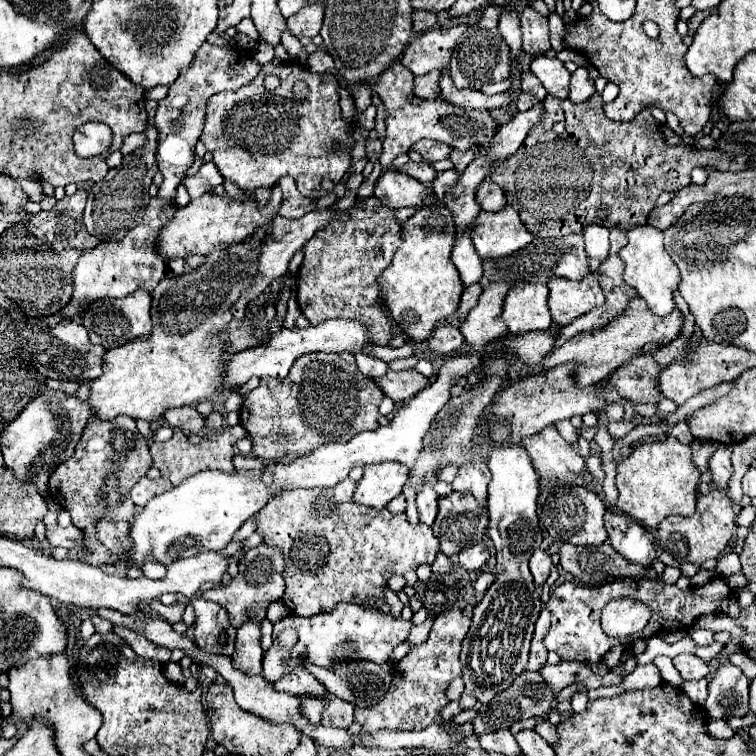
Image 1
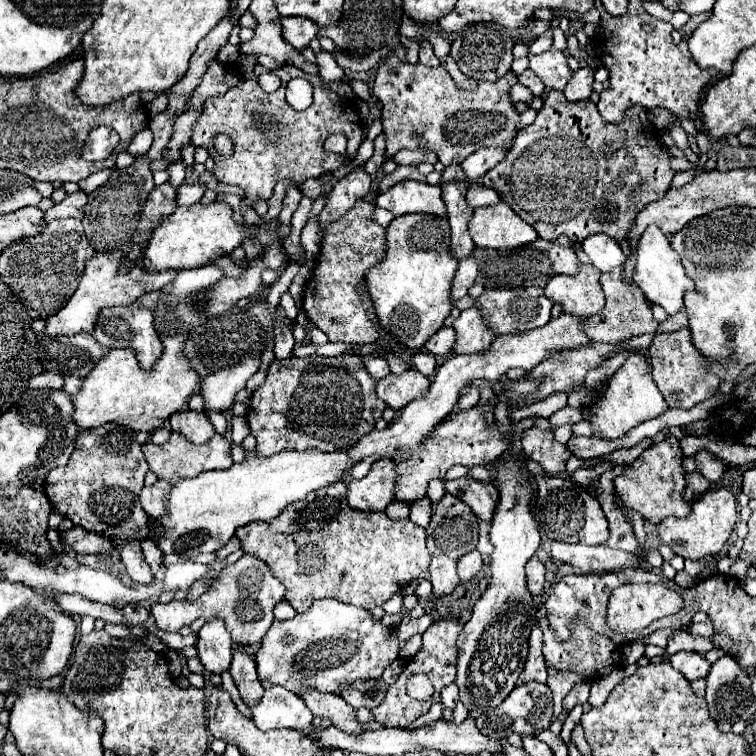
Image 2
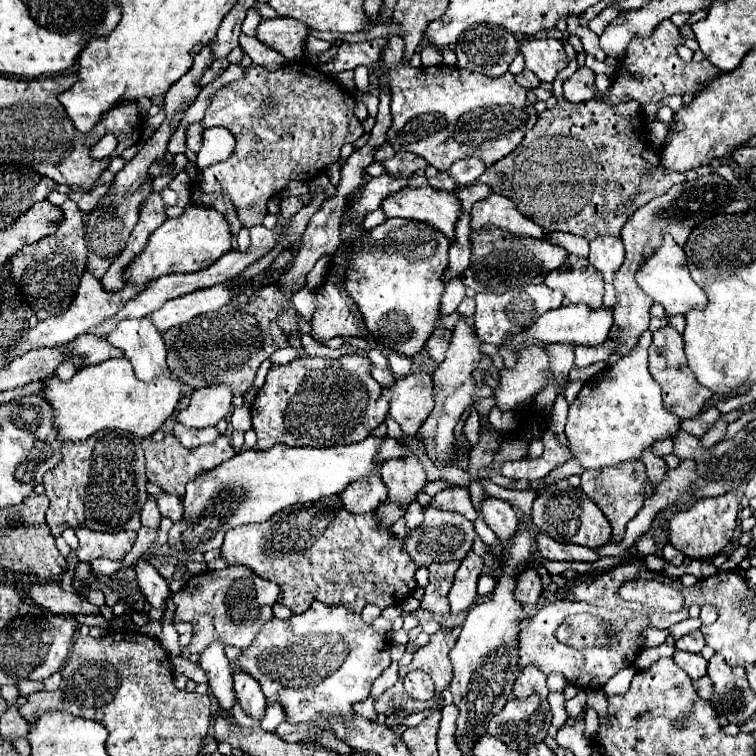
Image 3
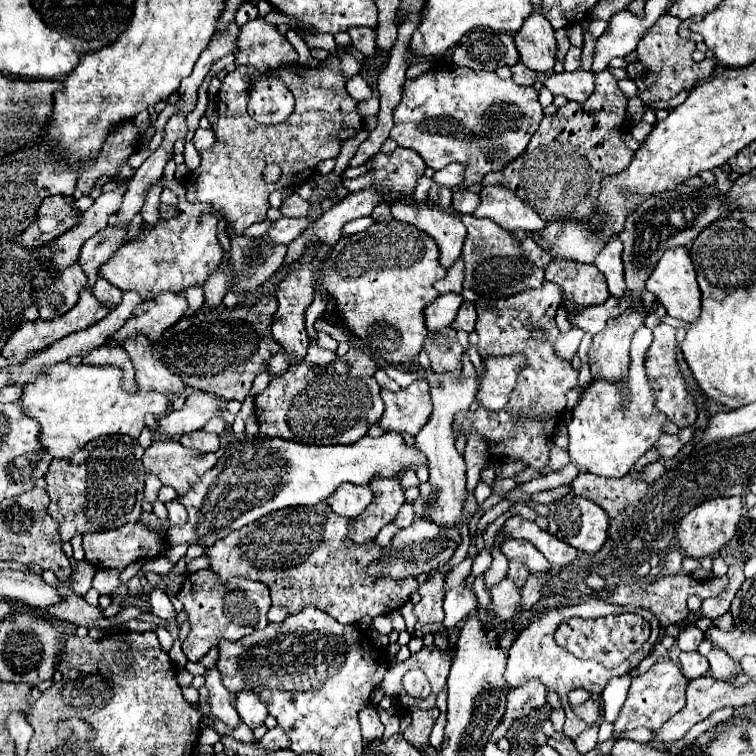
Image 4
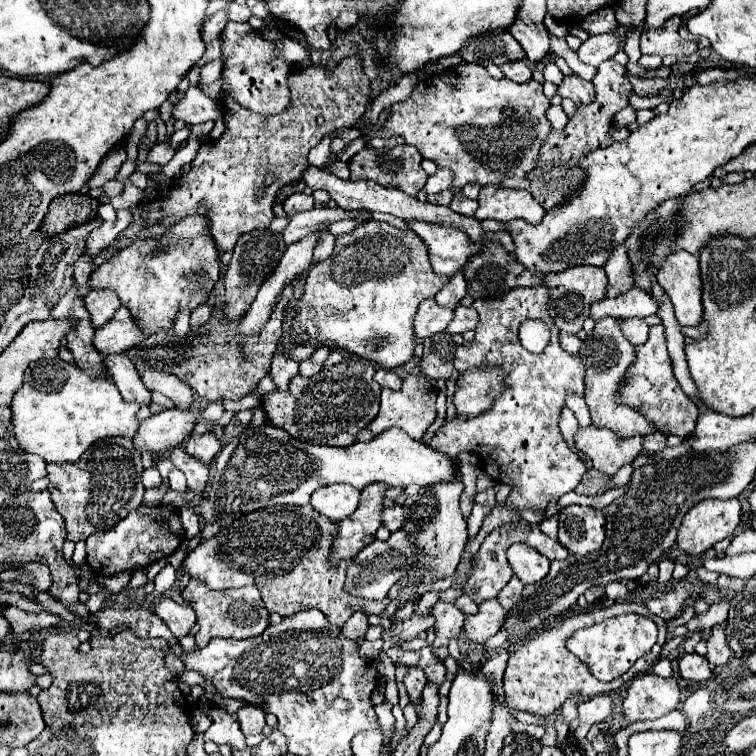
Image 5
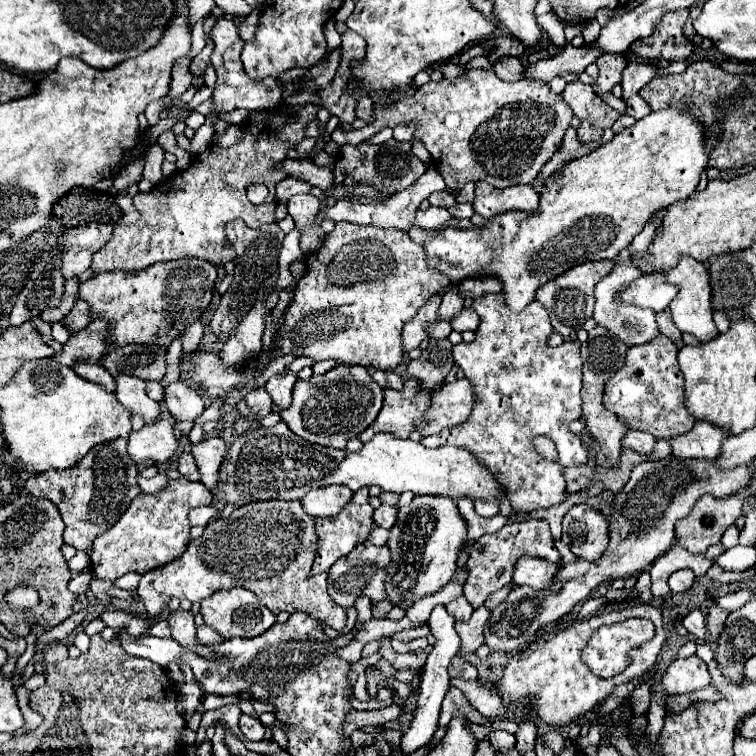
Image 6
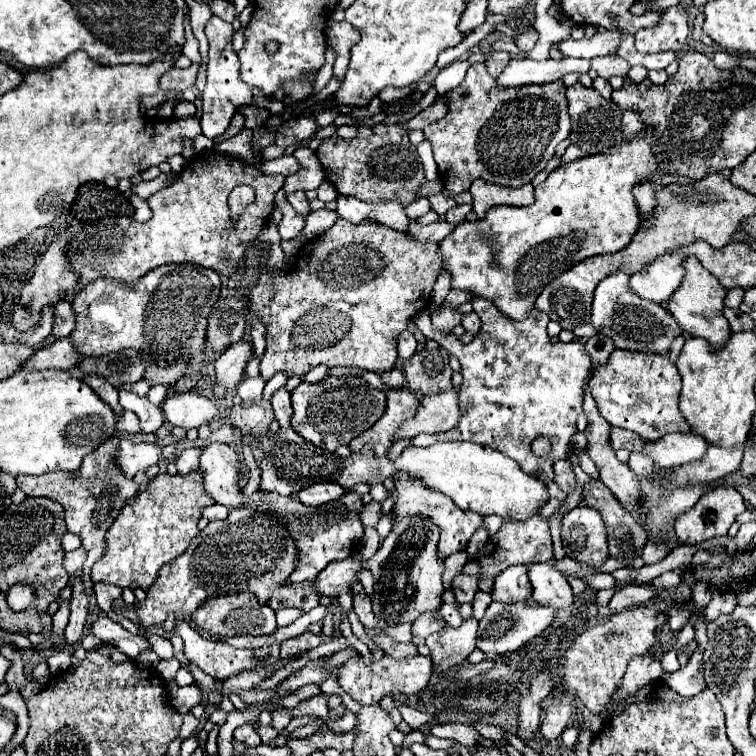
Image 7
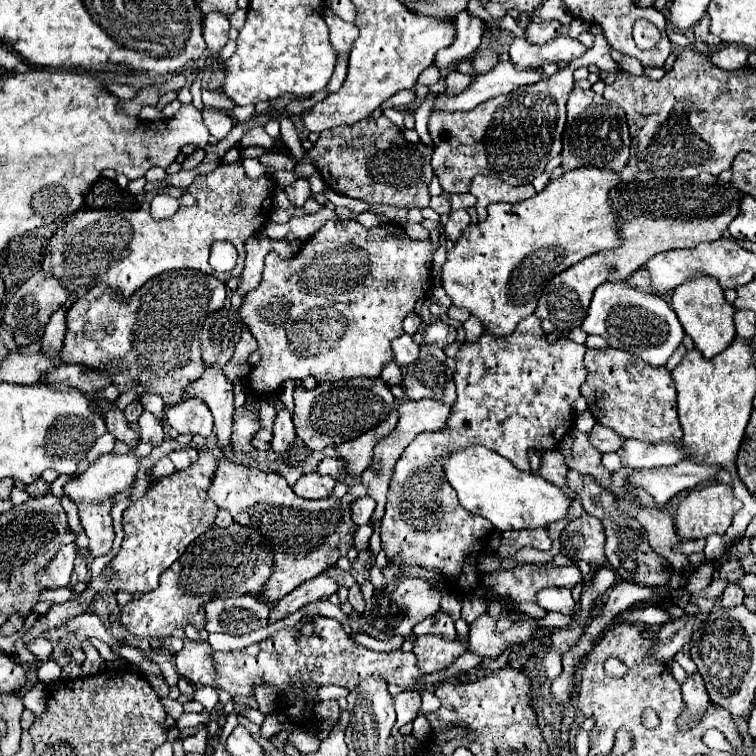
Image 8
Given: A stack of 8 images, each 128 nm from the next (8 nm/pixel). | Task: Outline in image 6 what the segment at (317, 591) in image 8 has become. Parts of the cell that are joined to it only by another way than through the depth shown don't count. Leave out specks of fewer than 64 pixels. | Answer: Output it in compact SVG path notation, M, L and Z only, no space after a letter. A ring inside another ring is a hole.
M370 542L358 544L348 556L336 560L328 570L328 594L330 598L348 610L358 596L368 596L372 600L386 600L384 596L384 580L386 580L386 564L390 564L388 546L374 546Z

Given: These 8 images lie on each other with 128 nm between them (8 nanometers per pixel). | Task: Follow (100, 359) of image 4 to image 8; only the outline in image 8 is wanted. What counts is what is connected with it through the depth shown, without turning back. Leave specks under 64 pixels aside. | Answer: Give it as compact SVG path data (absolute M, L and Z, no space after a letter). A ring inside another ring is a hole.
M148 410L142 412L138 424L140 424L140 438L142 438L142 442L152 444L154 448L162 444L162 440L164 440L164 428L162 428L162 424Z

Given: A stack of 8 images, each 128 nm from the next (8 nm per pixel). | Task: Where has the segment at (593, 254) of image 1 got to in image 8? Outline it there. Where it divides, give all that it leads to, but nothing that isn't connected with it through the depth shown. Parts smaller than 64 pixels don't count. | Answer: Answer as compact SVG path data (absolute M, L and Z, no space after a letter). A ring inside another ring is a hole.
M626 282L602 284L600 288L596 288L588 316L584 318L580 328L586 334L598 334L606 338L612 348L620 348L634 356L640 356L652 366L664 366L684 338L684 328L676 312L668 306L664 298L642 294Z

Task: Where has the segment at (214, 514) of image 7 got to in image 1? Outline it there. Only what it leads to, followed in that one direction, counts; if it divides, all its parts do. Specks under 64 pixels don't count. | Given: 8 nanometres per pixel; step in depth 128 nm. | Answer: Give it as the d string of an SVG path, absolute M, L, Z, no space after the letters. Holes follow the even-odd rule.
M142 478L142 480L138 480L138 484L132 488L132 492L130 492L130 496L132 496L132 502L136 504L136 506L146 506L148 504L148 500L150 498L154 498L154 496L158 496L158 494L162 494L162 492L166 492L168 488L174 488L168 480L164 480L164 478L158 478L158 480L150 480L150 478Z

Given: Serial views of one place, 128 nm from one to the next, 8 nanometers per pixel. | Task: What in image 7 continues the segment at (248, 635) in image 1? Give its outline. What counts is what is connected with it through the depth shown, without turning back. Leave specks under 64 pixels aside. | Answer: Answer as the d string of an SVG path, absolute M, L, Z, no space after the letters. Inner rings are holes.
M244 724L244 726L238 726L234 730L234 740L236 742L244 742L248 748L256 748L260 744L260 736L258 732L254 730L252 724Z

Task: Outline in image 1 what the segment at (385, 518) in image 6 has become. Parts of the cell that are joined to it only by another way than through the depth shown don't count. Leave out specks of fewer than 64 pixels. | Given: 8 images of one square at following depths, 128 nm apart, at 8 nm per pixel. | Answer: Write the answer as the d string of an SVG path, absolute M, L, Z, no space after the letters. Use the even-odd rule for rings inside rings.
M430 484L422 486L422 490L416 494L416 508L418 508L420 522L432 526L438 512L438 494L432 490Z

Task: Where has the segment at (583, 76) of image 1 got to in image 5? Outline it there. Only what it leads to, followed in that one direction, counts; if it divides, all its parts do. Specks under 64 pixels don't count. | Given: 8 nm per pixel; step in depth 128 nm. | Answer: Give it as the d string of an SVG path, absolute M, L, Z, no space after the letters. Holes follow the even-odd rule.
M566 76L558 86L558 94L562 98L570 98L576 106L586 106L594 100L594 88L590 82L580 76Z

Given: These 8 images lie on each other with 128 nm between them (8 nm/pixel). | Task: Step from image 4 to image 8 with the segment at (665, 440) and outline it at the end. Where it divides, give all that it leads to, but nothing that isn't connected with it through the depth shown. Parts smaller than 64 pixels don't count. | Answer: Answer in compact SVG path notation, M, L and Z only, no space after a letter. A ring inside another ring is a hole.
M594 424L588 436L590 444L600 452L616 452L616 448L620 448L620 444L624 442L624 438L618 436L612 428L604 428L600 424Z

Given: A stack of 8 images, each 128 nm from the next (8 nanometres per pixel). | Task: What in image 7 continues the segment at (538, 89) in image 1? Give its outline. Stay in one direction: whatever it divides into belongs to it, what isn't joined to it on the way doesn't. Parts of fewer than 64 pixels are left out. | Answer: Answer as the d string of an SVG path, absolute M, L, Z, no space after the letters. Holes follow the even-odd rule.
M488 52L484 54L486 58L486 68L488 68L488 74L490 76L500 76L500 72L504 70L504 64L508 64L508 60L512 60L512 56L508 52Z

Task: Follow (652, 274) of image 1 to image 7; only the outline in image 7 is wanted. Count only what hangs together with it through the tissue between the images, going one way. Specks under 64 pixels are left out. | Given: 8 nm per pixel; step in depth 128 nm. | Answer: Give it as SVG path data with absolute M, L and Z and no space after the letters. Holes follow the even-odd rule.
M688 258L684 262L684 268L686 268L686 276L682 278L682 284L672 294L672 298L668 300L668 310L678 320L678 324L682 326L684 332L688 332L690 336L696 336L696 338L704 338L704 340L710 342L710 346L714 350L720 350L722 344L726 344L726 340L732 334L730 324L728 324L728 320L724 318L724 312L722 312L726 290L712 276L712 272L708 272L696 258Z

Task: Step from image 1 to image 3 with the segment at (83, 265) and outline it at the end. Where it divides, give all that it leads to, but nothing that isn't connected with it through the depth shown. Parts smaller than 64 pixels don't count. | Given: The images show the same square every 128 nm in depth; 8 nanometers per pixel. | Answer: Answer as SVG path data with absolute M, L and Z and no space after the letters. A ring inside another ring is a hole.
M84 272L82 280L80 280L80 286L78 286L78 292L76 292L76 298L74 302L68 306L68 310L60 316L54 316L54 318L48 318L48 320L42 320L38 322L34 328L30 328L22 338L20 342L16 342L12 348L8 348L6 352L6 358L8 360L14 360L18 356L22 356L24 352L32 350L32 348L40 348L40 346L58 346L58 344L66 344L70 340L74 340L76 336L84 334L88 328L104 322L106 318L114 316L120 308L124 308L124 304L136 296L144 286L132 286L132 284L126 284L124 290L120 292L104 292L104 288L100 288L100 280L96 280L90 272Z

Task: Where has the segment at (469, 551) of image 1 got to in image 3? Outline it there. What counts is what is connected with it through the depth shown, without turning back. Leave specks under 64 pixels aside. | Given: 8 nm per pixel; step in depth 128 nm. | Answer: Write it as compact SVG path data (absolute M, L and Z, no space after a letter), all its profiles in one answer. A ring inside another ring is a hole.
M470 550L466 558L462 560L460 568L456 570L454 584L448 592L448 602L450 602L450 612L460 614L468 610L476 602L476 580L482 572L482 558Z

